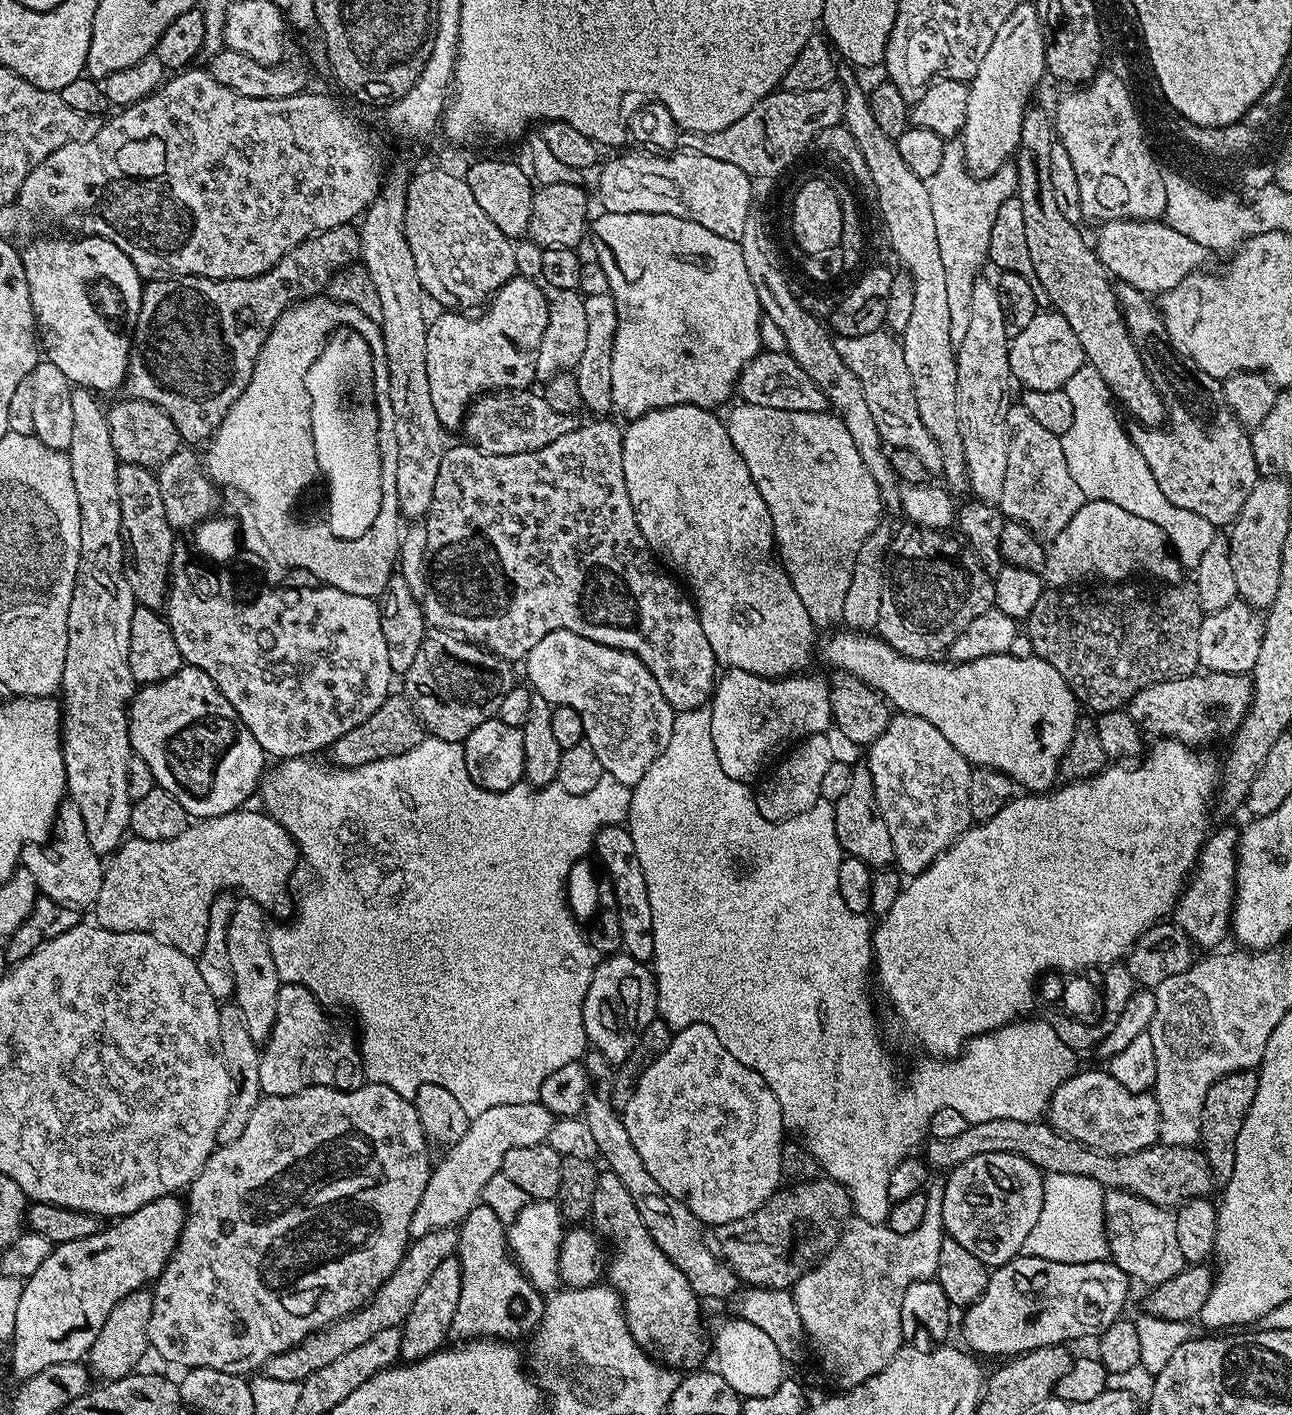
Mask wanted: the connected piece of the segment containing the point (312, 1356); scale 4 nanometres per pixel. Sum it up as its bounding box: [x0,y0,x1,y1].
[262,1228,460,1383]

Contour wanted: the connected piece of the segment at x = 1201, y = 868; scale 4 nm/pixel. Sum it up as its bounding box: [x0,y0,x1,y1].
[1174,828,1237,950]

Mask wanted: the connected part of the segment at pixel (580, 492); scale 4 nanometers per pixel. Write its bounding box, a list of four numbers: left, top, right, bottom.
[422,418,718,713]

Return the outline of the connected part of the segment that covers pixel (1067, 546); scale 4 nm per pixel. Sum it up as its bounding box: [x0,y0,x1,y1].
[1043,500,1182,586]

